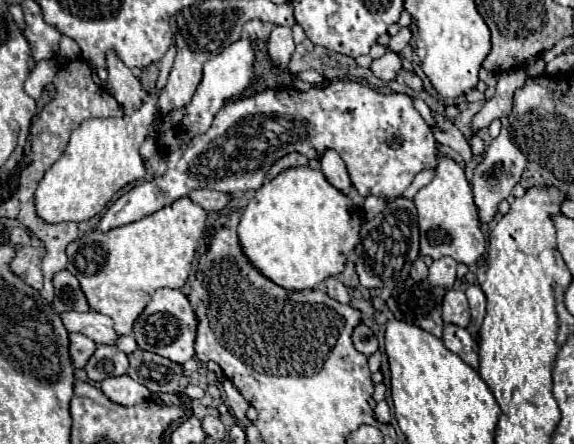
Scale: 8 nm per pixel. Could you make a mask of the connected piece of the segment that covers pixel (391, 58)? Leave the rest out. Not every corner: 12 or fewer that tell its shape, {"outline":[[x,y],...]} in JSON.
{"outline":[[387,53],[371,63],[381,81],[393,81],[401,71],[397,53]]}

